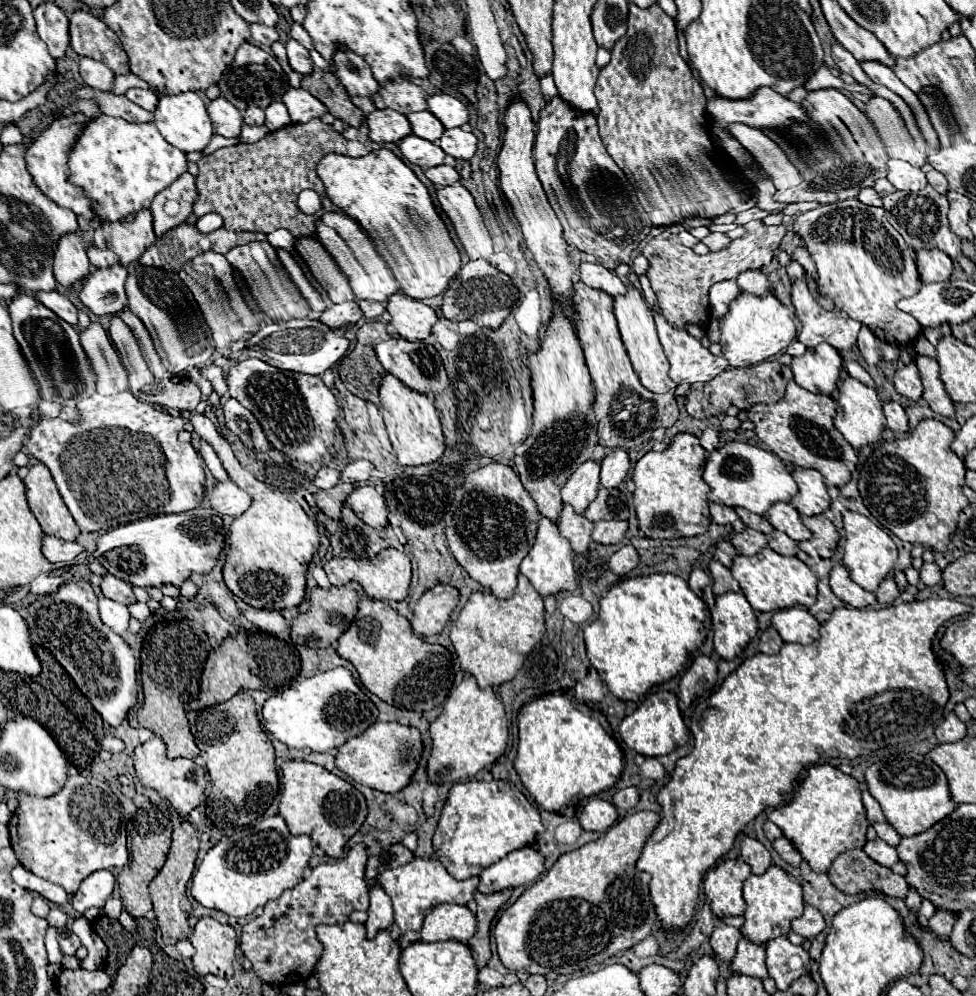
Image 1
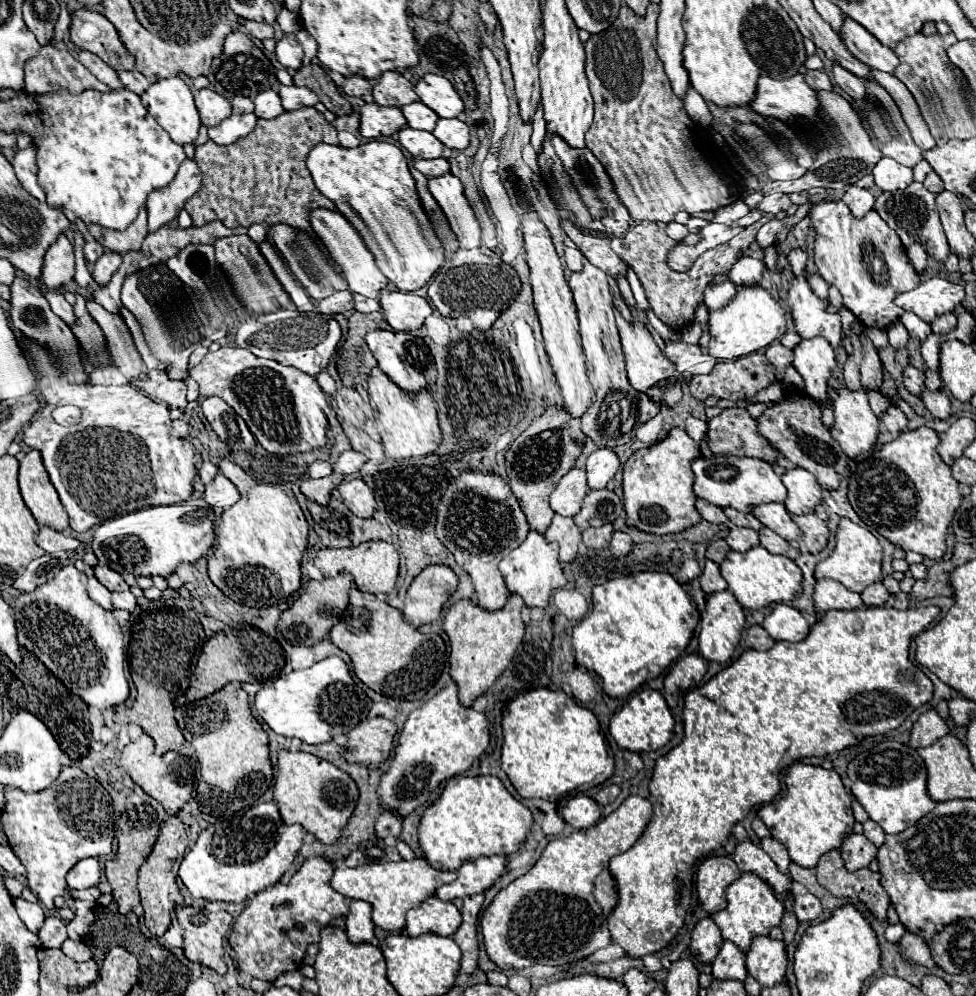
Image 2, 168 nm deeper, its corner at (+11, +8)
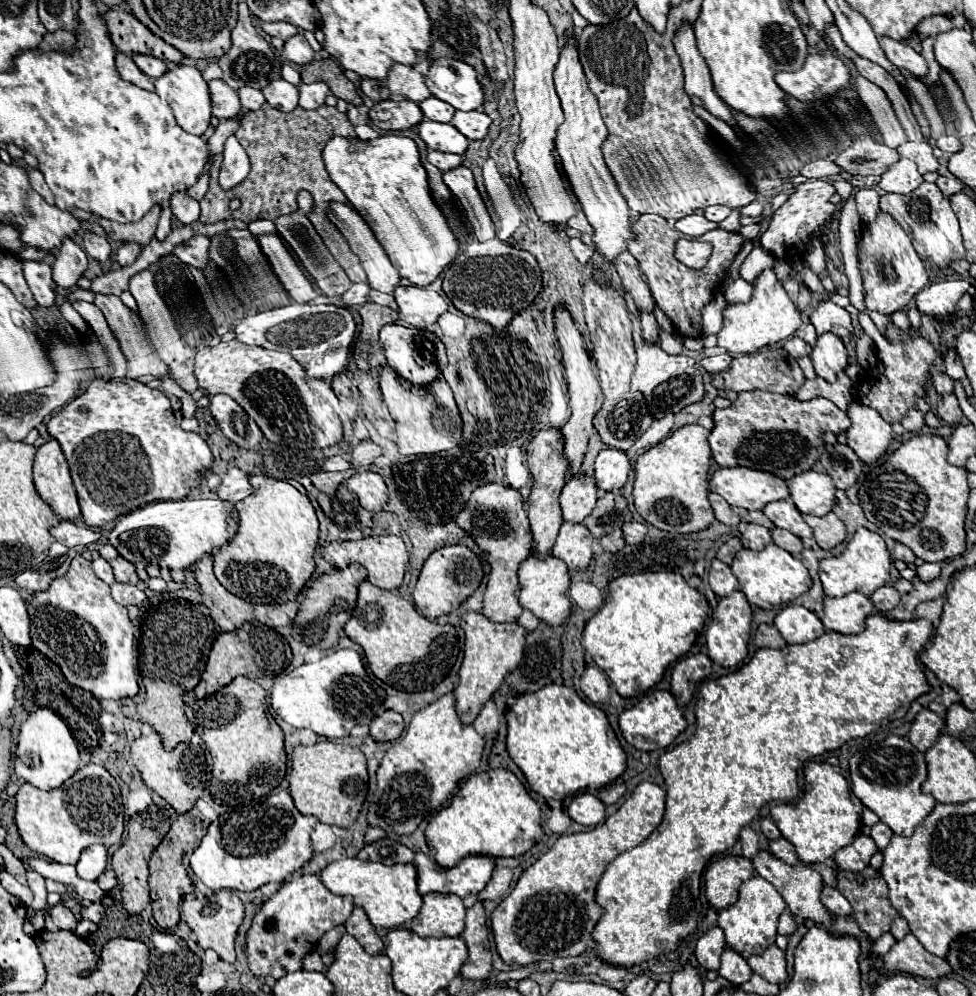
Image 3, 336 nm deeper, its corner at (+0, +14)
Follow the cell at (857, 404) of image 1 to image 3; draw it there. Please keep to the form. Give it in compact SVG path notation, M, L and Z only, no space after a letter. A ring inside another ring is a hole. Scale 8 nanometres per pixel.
M858 400L850 402L848 414L852 420L852 426L846 432L848 446L866 464L878 460L894 438L892 426L876 410L862 406Z

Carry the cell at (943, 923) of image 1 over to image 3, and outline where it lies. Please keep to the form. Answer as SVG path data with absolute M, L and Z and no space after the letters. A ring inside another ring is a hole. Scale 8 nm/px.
M906 934L900 942L896 942L890 952L882 956L882 960L886 970L884 978L890 978L894 972L904 972L928 980L938 980L952 972L950 964L944 958L938 958L924 950L924 946L912 934Z

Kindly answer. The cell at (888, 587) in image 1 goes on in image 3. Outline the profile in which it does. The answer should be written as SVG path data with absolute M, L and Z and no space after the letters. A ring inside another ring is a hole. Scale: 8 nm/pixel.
M882 586L882 588L878 588L878 590L870 596L870 600L874 602L874 606L876 606L880 612L886 612L886 610L892 610L892 608L898 606L900 594L898 594L898 590L896 590L894 586Z

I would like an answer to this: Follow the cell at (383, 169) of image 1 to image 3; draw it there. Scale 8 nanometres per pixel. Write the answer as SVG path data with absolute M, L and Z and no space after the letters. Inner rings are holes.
M384 134L368 142L358 138L332 138L324 148L324 164L332 182L346 194L348 202L368 222L374 236L378 238L378 242L382 244L390 262L394 264L402 278L408 278L416 286L428 286L456 258L458 240L448 228L444 214L432 200L428 176L420 162L418 146L412 138L398 134Z

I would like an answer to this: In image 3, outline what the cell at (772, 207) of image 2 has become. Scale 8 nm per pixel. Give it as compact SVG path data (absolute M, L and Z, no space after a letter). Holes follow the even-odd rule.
M806 180L804 184L798 184L796 192L774 212L768 230L760 238L762 248L780 260L802 260L812 238L820 238L824 242L826 234L830 232L830 222L836 212L836 204L830 202L834 194L834 186L824 180Z

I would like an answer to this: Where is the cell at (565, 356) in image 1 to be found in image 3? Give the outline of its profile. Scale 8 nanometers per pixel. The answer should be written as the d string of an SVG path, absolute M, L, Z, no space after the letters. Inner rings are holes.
M546 428L540 430L532 442L528 444L528 466L532 470L534 476L534 488L530 492L530 498L526 502L526 512L528 512L528 520L530 520L530 530L532 530L532 552L538 558L546 558L556 542L558 530L562 526L562 512L560 512L560 504L558 504L558 496L562 486L566 484L564 476L566 476L566 458L562 454L562 434L556 428Z

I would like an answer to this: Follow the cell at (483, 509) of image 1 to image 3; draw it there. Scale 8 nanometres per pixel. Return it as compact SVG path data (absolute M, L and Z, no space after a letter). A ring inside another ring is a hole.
M500 484L480 486L458 514L456 524L478 542L478 546L486 552L492 568L484 592L482 614L492 622L516 622L522 614L522 606L518 606L518 566L532 554L532 534L520 492Z

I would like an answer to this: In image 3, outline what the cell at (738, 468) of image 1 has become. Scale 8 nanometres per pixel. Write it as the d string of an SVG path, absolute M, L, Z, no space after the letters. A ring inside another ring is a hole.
M744 466L734 470L716 470L710 480L710 490L720 494L726 502L730 502L730 506L740 506L746 510L762 510L766 504L786 500L790 496L784 480Z

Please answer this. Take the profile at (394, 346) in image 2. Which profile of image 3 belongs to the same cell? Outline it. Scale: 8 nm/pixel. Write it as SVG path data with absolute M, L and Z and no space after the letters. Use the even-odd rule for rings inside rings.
M388 324L380 330L380 342L384 346L384 354L388 366L396 370L404 380L410 384L430 384L440 376L440 370L446 366L446 352L440 338L428 330L420 328L406 328L398 324Z

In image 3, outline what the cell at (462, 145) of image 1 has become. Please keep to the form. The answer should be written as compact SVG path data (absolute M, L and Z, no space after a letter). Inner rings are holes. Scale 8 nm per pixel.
M480 110L472 112L456 112L452 118L452 124L470 140L482 140L488 134L488 128L492 124L492 118Z

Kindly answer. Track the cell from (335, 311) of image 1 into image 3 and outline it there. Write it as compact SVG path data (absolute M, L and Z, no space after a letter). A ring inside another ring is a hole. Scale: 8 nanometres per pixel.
M366 282L360 284L352 284L350 290L346 290L342 294L342 302L346 306L362 306L366 302L370 302L370 286Z

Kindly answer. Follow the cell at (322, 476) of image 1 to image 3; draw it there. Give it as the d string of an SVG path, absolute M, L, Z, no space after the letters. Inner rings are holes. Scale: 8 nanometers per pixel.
M332 456L324 461L322 468L325 471L344 471L351 468L351 464L341 456Z

